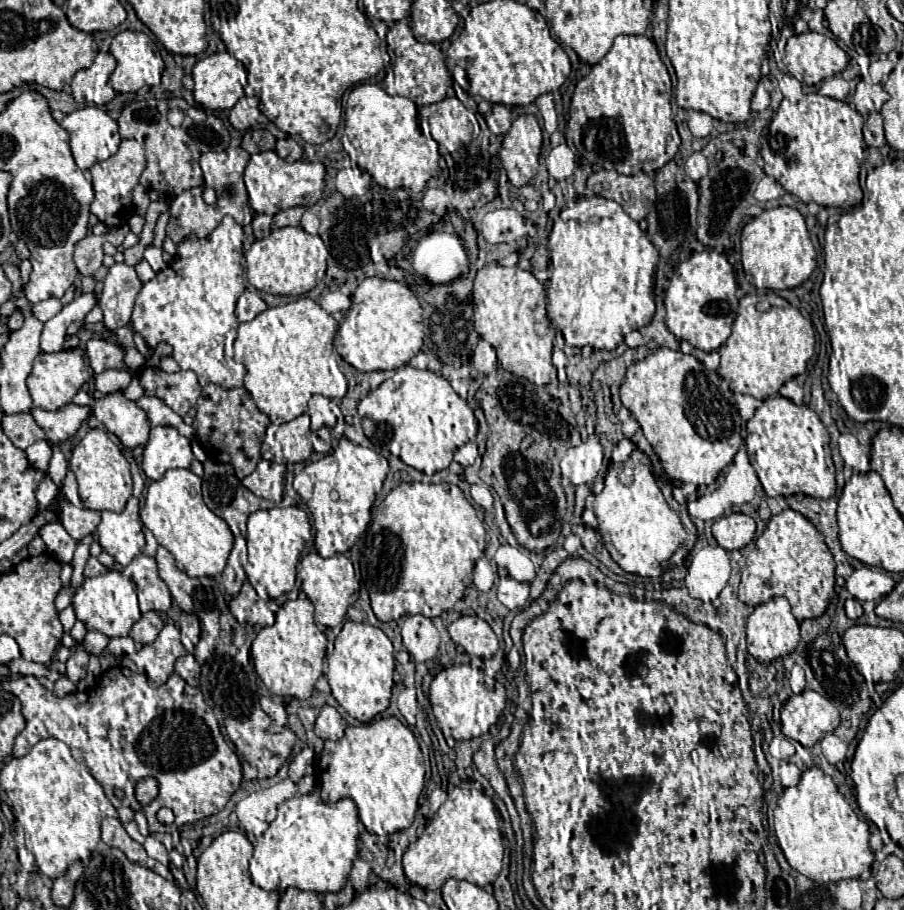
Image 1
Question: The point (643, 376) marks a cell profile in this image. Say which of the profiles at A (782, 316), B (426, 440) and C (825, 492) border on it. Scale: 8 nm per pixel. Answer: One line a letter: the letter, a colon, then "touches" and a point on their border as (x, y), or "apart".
A: touches (724, 384)
B: apart
C: touches (743, 432)

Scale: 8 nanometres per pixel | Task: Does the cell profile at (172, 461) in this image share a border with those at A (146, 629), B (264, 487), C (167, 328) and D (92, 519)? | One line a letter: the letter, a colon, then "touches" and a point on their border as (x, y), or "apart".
A: apart
B: apart
C: apart
D: apart

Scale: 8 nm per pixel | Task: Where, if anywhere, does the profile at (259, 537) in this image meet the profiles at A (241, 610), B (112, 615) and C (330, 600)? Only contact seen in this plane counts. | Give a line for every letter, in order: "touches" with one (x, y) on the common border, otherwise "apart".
A: touches (257, 593)
B: apart
C: touches (297, 569)

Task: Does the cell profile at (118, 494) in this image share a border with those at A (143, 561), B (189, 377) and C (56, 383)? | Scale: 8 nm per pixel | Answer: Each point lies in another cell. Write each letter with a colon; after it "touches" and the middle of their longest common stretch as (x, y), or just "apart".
A: apart
B: apart
C: apart

